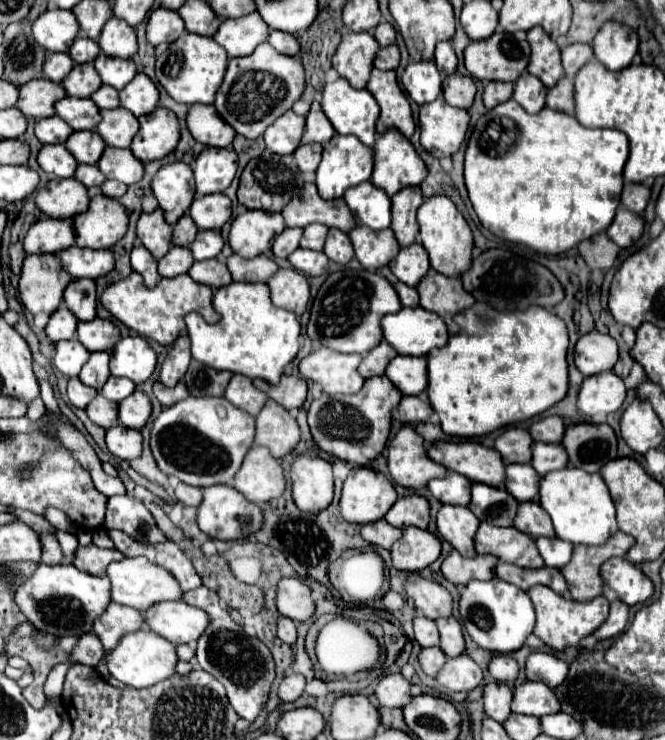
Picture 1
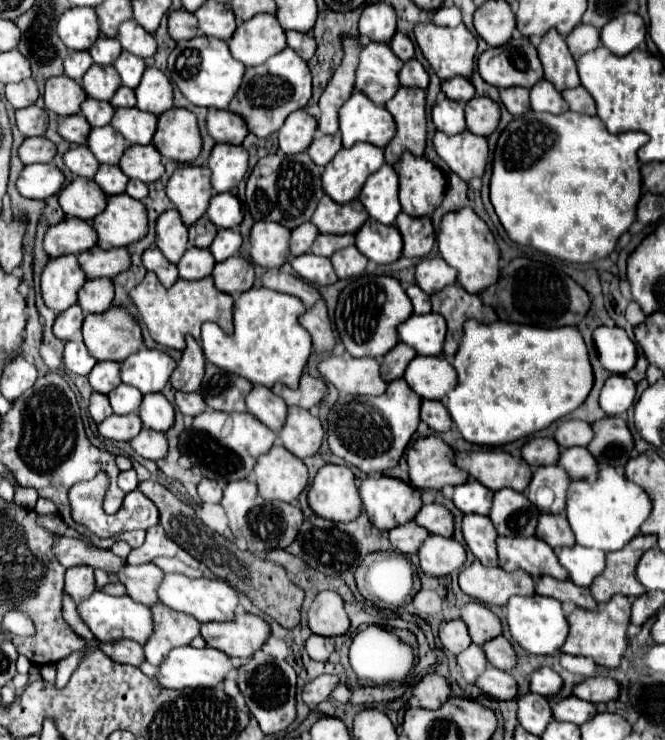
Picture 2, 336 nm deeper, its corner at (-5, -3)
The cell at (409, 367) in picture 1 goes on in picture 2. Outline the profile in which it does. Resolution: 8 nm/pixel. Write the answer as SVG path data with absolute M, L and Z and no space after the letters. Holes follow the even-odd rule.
M443 354L415 356L403 378L413 392L427 400L443 400L445 394L455 388L455 368L451 368Z

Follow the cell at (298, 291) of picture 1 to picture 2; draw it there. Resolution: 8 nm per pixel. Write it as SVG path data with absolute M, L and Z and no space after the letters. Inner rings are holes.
M317 300L315 306L307 308L307 310L299 316L299 322L301 322L301 326L311 334L315 352L327 352L327 350L333 348L335 336L333 336L331 322L329 322L329 316L327 316L325 300Z

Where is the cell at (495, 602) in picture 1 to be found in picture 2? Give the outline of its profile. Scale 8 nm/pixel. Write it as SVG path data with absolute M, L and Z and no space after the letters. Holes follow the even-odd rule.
M511 596L509 602L505 604L507 610L507 626L509 626L509 634L515 640L517 646L521 646L523 650L531 652L531 654L553 654L561 648L563 640L567 638L567 620L561 608L559 600L551 600L547 596Z

